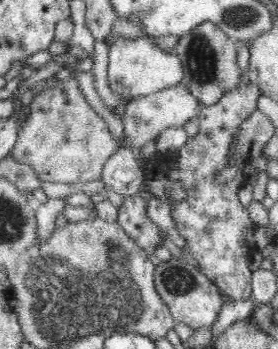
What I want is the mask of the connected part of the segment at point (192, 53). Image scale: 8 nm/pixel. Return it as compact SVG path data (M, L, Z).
M212 22L198 24L189 34L179 38L174 51L182 64L181 83L198 98L204 108L218 103L227 91L242 84L240 67L236 64L239 46L221 27Z

